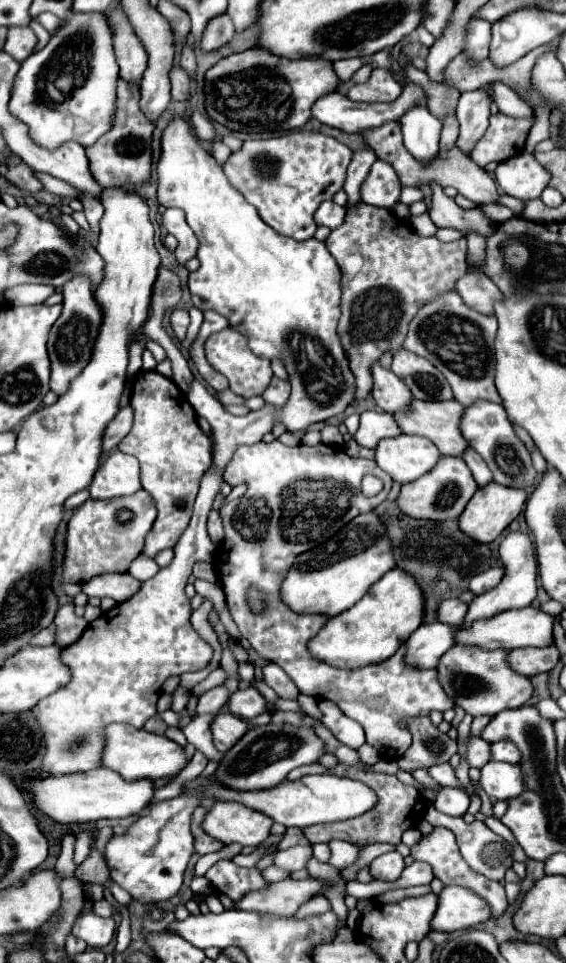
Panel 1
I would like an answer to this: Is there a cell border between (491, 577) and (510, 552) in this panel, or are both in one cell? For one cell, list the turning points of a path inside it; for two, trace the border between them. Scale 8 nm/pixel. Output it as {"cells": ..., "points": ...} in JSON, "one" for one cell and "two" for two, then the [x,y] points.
{"cells":"two","points":[[475,595],[482,595],[489,589],[499,585],[505,574],[504,566],[502,566]]}

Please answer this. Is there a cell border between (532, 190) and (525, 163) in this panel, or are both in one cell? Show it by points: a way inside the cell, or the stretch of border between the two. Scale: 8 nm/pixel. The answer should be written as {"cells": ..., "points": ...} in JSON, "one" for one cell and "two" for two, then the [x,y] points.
{"cells":"one","points":[[526,175]]}

